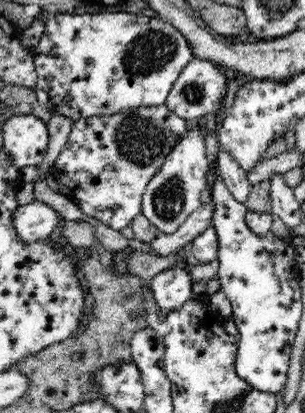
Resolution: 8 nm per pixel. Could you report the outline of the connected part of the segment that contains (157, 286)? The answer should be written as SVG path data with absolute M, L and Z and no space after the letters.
M177 258L177 266L160 272L150 280L151 292L162 313L180 309L194 293L194 282L185 270L189 264Z

